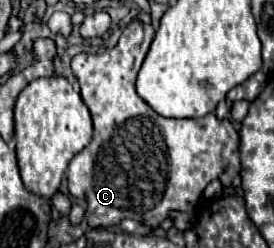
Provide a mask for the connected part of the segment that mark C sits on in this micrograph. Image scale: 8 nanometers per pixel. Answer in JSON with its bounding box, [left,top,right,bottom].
[67,21,239,227]

